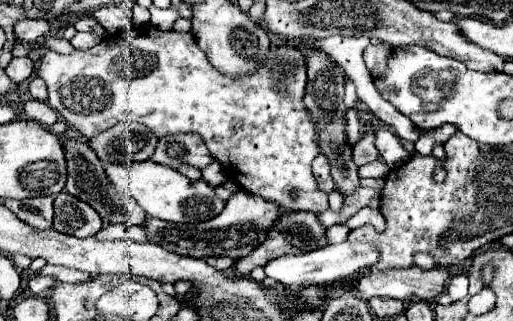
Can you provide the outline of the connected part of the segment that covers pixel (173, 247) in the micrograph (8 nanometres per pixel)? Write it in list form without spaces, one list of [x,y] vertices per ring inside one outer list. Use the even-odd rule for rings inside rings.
[[[239,190],[233,194],[227,202],[225,208],[219,216],[199,222],[199,224],[173,224],[165,222],[153,216],[147,216],[143,230],[145,236],[153,242],[163,246],[169,252],[175,254],[185,254],[193,258],[209,258],[209,256],[229,256],[229,258],[243,258],[247,256],[257,244],[261,244],[273,226],[273,220],[283,212],[277,204],[269,204],[267,200],[261,200],[259,196],[249,196],[249,192]]]

